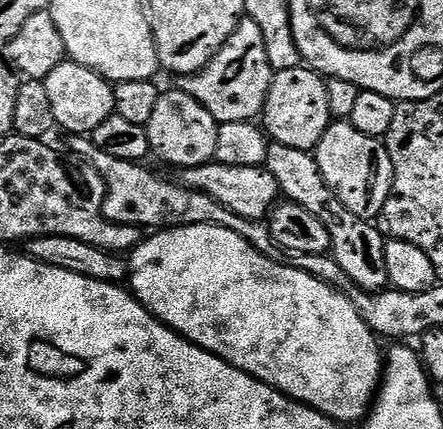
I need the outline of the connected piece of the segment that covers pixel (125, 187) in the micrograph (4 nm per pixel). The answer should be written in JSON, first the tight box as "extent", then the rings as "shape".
{"extent":[68,134,333,282],"shape":[[[75,134],[68,139],[69,150],[73,154],[81,157],[80,161],[86,166],[93,166],[95,172],[99,172],[99,176],[103,176],[105,181],[105,218],[109,222],[115,224],[127,224],[128,226],[140,226],[149,232],[159,230],[174,230],[180,226],[218,226],[219,228],[227,228],[231,232],[235,232],[238,236],[243,236],[243,240],[247,240],[247,244],[251,244],[263,256],[267,256],[267,260],[275,260],[284,266],[294,266],[299,272],[307,272],[311,276],[315,276],[324,282],[327,280],[329,270],[333,264],[333,259],[329,254],[312,254],[311,252],[291,252],[287,248],[283,248],[273,239],[268,225],[265,222],[252,222],[243,216],[235,216],[235,212],[231,212],[227,208],[223,208],[223,204],[219,204],[215,200],[211,200],[211,196],[207,196],[198,190],[189,190],[186,186],[182,186],[180,181],[169,178],[160,178],[153,170],[148,170],[148,165],[139,162],[128,162],[127,160],[115,160],[115,156],[107,156],[107,152],[103,152],[93,143],[92,137],[84,134]]]}

